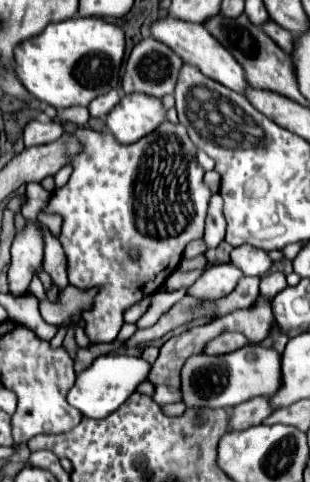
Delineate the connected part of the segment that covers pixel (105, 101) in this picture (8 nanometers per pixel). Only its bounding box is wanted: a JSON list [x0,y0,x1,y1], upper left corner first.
[88,90,120,116]

